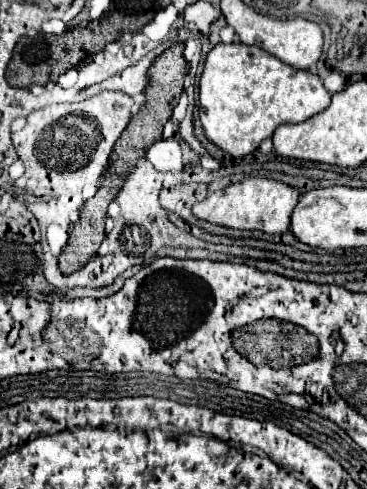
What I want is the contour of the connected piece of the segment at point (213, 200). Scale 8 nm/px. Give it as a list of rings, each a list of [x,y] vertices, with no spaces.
[[[247,178],[223,190],[209,194],[193,206],[193,216],[217,226],[237,230],[259,230],[265,234],[283,234],[289,230],[289,216],[299,200],[299,192],[283,182],[267,178]]]

